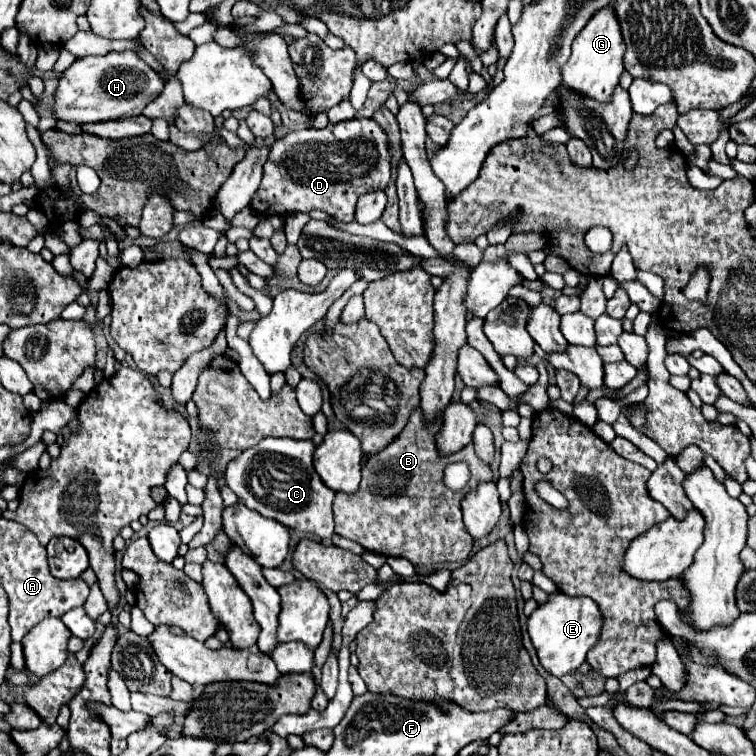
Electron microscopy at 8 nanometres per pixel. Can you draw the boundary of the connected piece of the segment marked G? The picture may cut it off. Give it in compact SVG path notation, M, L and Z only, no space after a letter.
M604 7L590 19L590 23L578 33L578 39L572 43L572 57L568 59L566 67L562 69L562 87L570 87L582 95L588 95L598 101L610 99L618 79L624 71L622 57L626 53L626 43L622 39L620 21L616 17L614 7Z

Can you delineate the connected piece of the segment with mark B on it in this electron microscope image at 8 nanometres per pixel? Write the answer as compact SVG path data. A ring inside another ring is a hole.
M420 407L410 415L408 425L384 451L364 459L362 483L354 495L336 493L334 499L334 523L336 533L360 543L366 551L374 551L386 557L406 557L414 565L434 565L446 561L466 561L474 539L464 529L460 503L468 491L478 483L494 479L492 469L486 467L474 453L474 445L466 445L460 451L444 457L434 439L442 429L442 413L434 423L426 423ZM466 461L470 465L470 483L462 491L450 491L442 483L442 473L448 463Z

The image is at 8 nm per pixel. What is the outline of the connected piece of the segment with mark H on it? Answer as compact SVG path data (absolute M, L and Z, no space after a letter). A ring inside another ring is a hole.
M110 51L102 57L76 59L60 77L52 111L56 121L74 125L102 123L140 115L142 109L164 89L164 79L148 67L134 51Z

